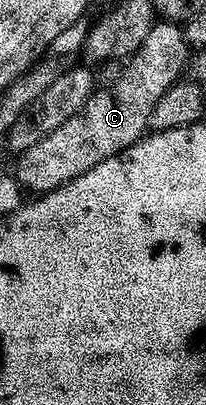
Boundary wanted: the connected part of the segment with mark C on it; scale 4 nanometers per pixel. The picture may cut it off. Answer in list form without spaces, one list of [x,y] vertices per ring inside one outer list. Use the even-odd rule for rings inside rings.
[[[160,19],[152,26],[149,37],[142,43],[141,47],[134,56],[125,64],[124,74],[117,79],[113,85],[108,85],[105,89],[97,88],[89,98],[86,99],[85,105],[76,114],[70,116],[66,122],[52,133],[45,135],[40,141],[30,146],[24,153],[19,154],[20,173],[18,180],[25,190],[33,189],[33,194],[43,195],[56,189],[60,185],[66,184],[70,179],[90,171],[102,159],[110,159],[115,153],[120,153],[126,147],[130,147],[141,137],[149,132],[148,120],[150,111],[154,111],[154,103],[166,95],[166,91],[171,85],[175,85],[181,80],[183,71],[189,64],[190,54],[188,43],[184,39],[184,30],[179,24],[173,23],[167,19]]]

